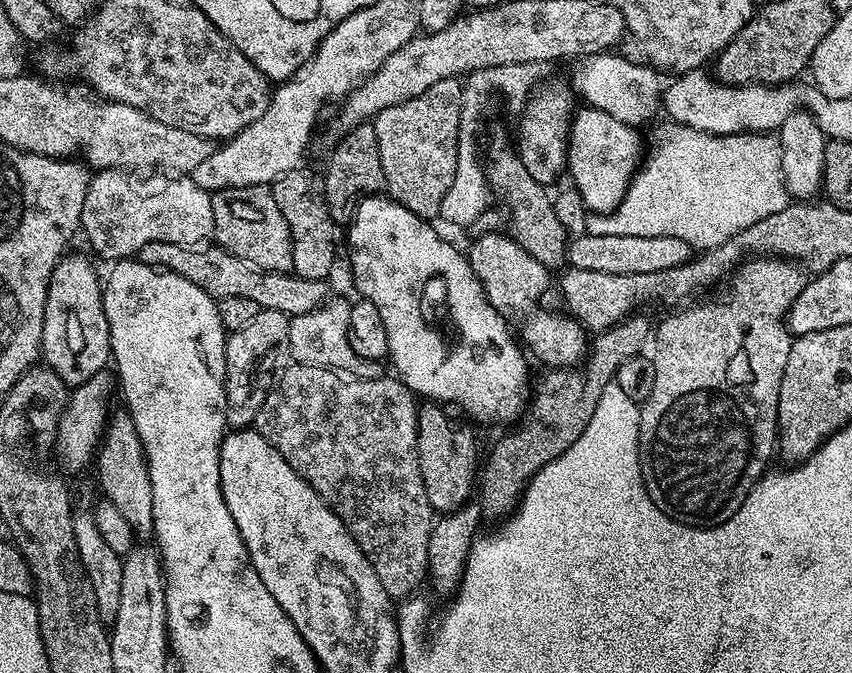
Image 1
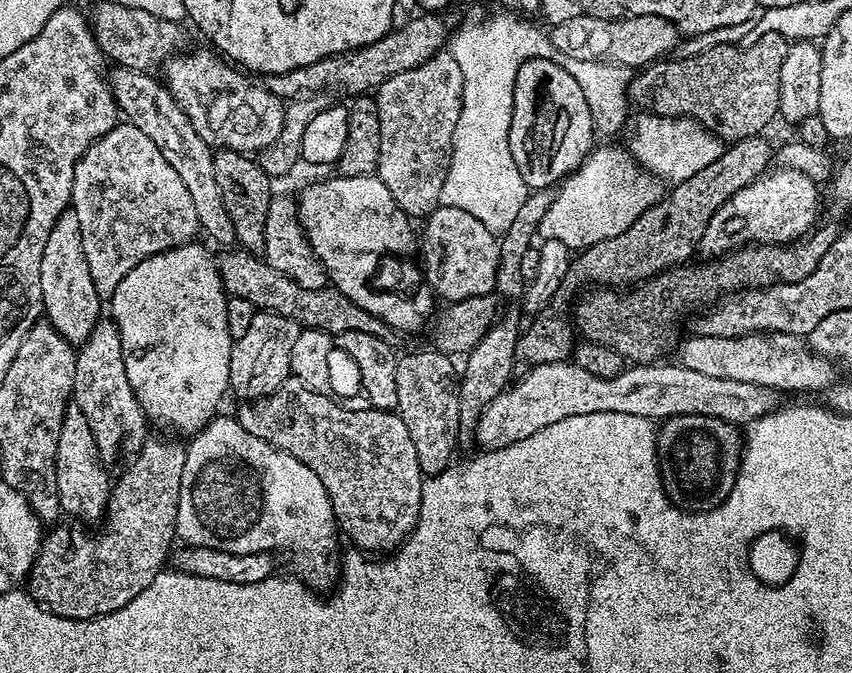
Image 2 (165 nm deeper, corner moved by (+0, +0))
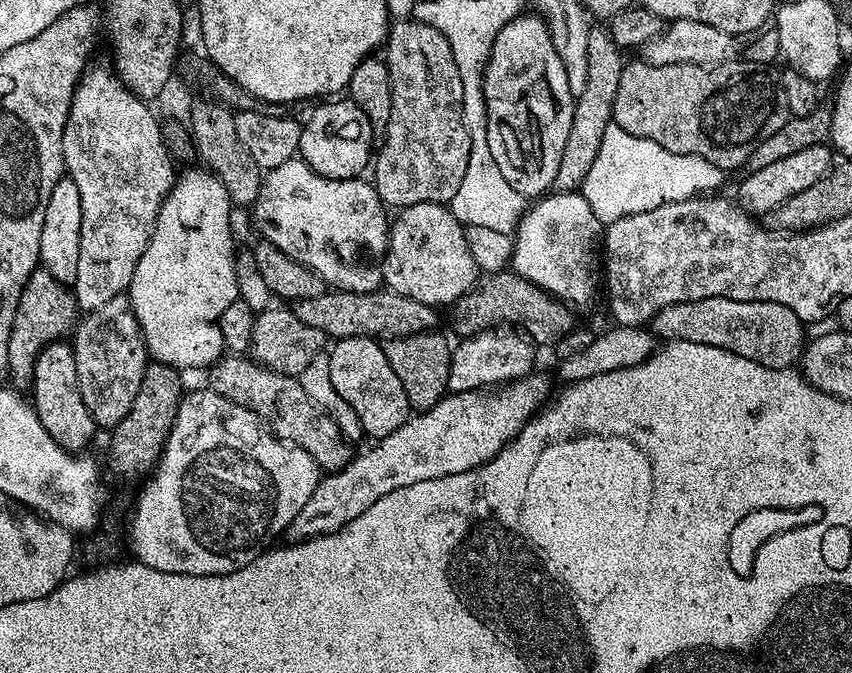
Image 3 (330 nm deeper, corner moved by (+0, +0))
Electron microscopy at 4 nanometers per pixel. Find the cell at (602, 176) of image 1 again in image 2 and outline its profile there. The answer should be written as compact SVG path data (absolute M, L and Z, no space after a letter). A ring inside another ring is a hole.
M542 58L526 61L518 72L514 84L514 114L510 128L510 154L514 154L514 162L518 172L528 184L529 189L552 188L572 175L587 160L594 147L594 125L592 111L586 102L586 94L582 94L582 86L566 74L563 64L555 64Z

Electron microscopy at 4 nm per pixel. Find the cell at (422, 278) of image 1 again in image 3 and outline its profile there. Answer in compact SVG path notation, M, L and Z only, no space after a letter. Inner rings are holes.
M293 158L286 162L282 162L282 166L274 166L263 173L260 193L256 199L254 211L256 211L256 228L262 235L264 235L261 237L263 237L267 243L278 246L278 250L282 250L282 254L286 254L290 258L302 262L302 266L314 270L321 278L323 278L325 285L331 286L333 289L341 292L374 292L384 284L382 261L385 252L388 251L390 216L387 216L389 213L386 211L385 204L380 200L380 195L376 193L375 187L373 187L369 181L367 184L367 182L364 181L364 178L330 180L323 177L322 174L316 173L314 169L301 158Z

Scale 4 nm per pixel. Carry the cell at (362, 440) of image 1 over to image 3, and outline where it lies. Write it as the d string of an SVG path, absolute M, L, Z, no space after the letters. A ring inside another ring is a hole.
M244 354L221 355L211 365L208 374L208 380L212 383L209 384L211 391L258 414L276 437L306 450L306 454L310 454L310 458L314 458L316 465L325 473L336 472L347 466L350 459L349 445L342 439L339 426L320 411L314 402L308 400L306 390L302 390L297 377L270 370Z

